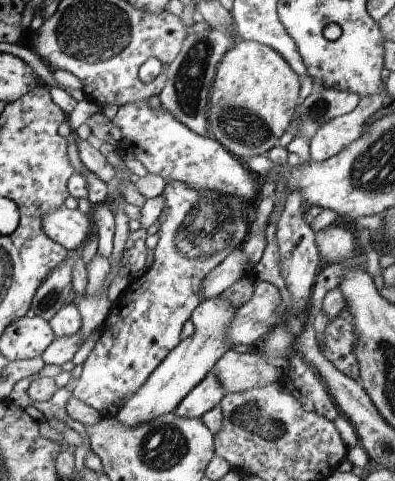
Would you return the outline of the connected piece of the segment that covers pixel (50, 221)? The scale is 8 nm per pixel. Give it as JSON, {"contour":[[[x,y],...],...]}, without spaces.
{"contour":[[[63,207],[42,216],[42,230],[48,238],[62,244],[71,253],[80,248],[94,232],[95,224],[86,213]]]}

